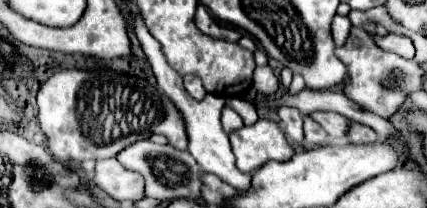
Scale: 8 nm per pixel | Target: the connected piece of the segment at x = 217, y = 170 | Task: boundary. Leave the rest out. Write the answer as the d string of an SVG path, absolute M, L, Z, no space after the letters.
M137 16L137 22L135 22L135 34L141 42L141 48L143 52L147 54L147 60L153 68L153 74L157 78L157 86L159 90L171 98L171 102L175 104L175 108L179 110L183 122L185 122L185 132L187 132L187 138L189 138L189 154L197 160L197 164L201 166L203 172L211 172L215 176L219 176L223 182L231 184L233 188L249 188L249 182L251 182L251 174L243 174L235 168L235 158L233 158L233 152L231 152L231 144L229 144L229 138L221 126L221 108L225 106L225 100L221 96L215 96L215 94L207 94L203 100L195 100L191 98L185 88L183 88L183 82L181 82L181 76L165 62L165 56L161 54L161 46L157 46L155 38L149 34L149 30L145 28L145 24L141 22L141 18Z

